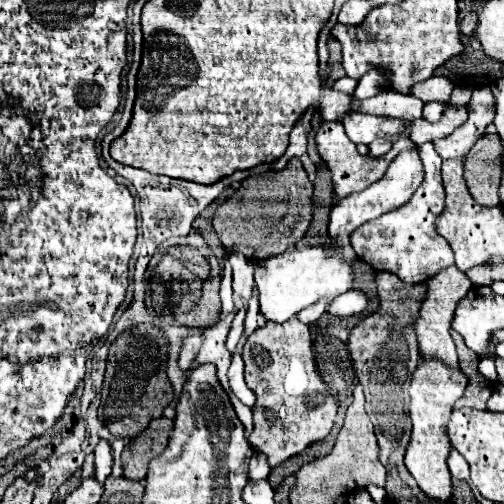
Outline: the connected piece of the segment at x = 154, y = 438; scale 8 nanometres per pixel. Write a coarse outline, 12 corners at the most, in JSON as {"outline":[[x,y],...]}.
{"outline":[[152,420],[122,452],[124,478],[144,480],[172,420]]}

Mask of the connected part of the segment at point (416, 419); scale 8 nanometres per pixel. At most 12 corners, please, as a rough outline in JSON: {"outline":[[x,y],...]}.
{"outline":[[422,360],[410,382],[404,464],[422,492],[452,500],[446,426],[468,378]]}

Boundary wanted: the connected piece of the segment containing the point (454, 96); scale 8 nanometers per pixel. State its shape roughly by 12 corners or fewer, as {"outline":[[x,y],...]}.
{"outline":[[456,86],[451,102],[458,106],[468,102],[472,88]]}

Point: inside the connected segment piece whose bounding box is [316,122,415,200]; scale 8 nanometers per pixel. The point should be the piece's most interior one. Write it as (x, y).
(351, 171)

